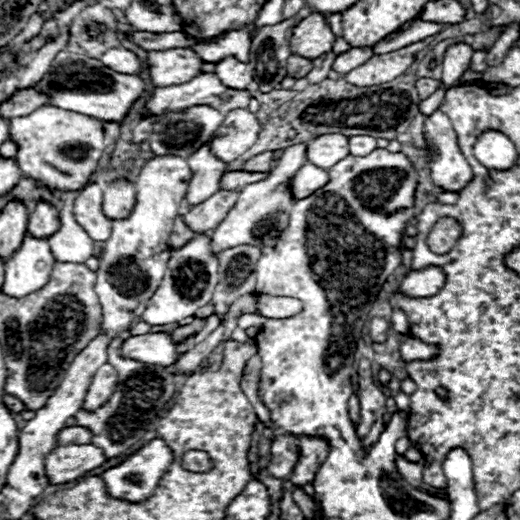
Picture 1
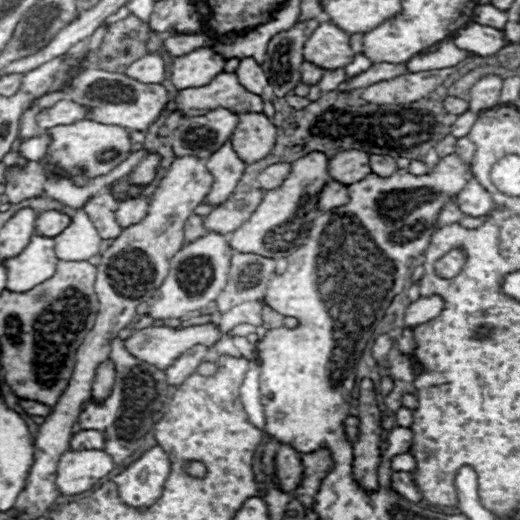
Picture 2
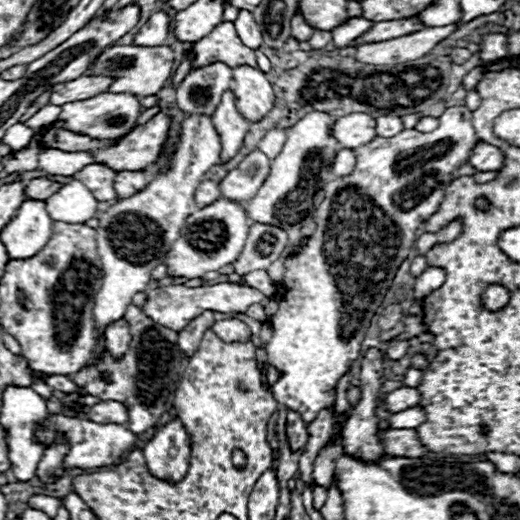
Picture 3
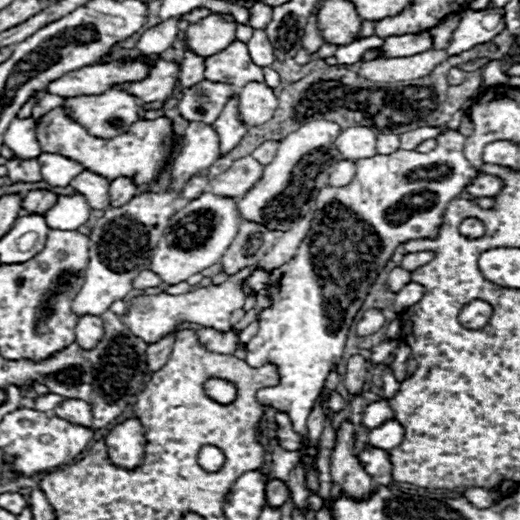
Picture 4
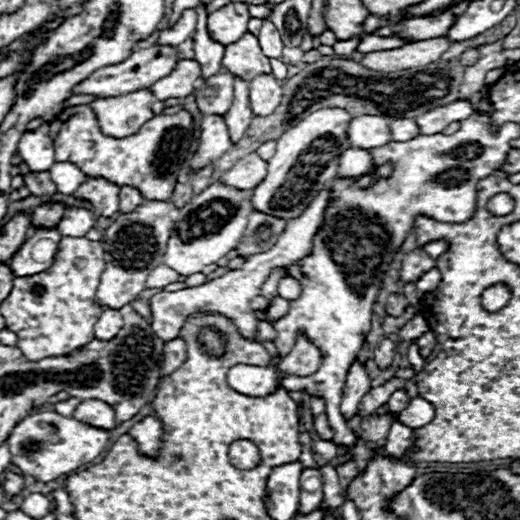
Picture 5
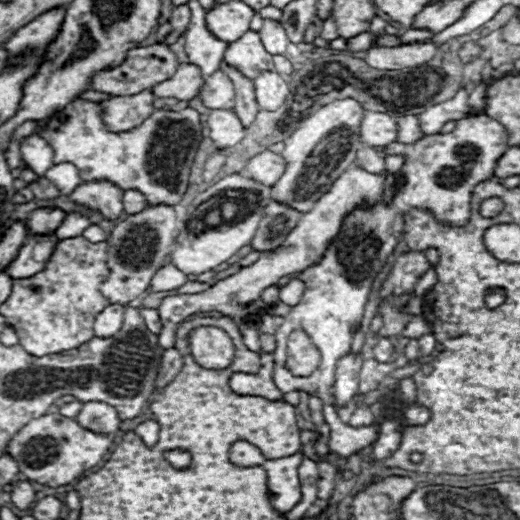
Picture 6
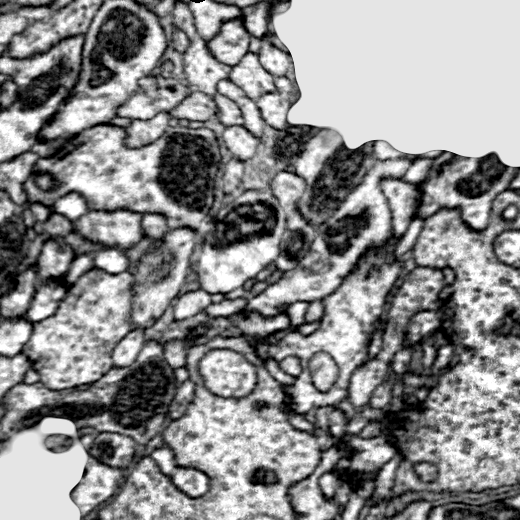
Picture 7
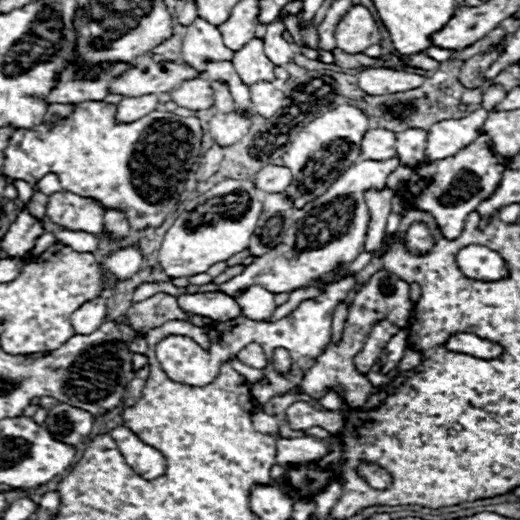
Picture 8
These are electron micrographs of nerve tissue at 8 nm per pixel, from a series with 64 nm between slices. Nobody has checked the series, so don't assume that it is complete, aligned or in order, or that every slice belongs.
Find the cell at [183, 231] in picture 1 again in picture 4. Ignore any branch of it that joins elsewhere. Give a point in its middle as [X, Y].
[199, 184]

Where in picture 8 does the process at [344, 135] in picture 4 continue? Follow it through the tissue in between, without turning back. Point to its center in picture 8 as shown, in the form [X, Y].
[380, 145]

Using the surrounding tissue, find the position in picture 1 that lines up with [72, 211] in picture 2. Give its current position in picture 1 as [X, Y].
[59, 213]

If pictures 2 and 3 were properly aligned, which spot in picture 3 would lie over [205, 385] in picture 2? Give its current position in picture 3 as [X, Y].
[219, 348]

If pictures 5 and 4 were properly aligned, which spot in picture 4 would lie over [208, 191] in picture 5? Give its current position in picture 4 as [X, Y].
[203, 193]

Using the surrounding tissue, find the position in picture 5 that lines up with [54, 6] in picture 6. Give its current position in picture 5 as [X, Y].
[61, 6]

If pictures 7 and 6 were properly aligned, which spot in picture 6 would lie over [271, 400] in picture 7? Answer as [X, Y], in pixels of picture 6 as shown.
[253, 378]

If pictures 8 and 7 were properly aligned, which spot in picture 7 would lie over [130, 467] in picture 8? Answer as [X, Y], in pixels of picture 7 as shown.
[173, 488]

